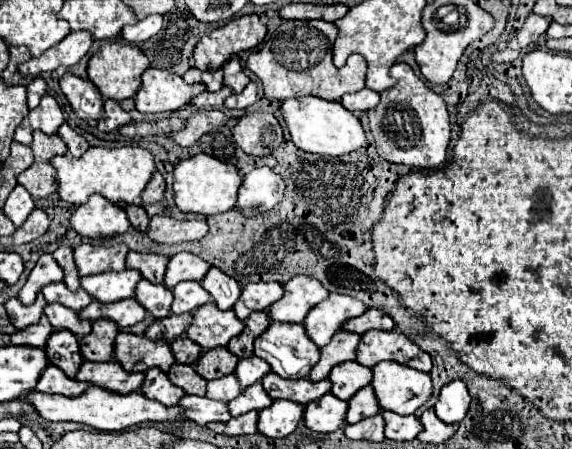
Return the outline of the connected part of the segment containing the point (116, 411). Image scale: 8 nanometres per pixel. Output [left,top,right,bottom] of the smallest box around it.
[26,386,184,432]

